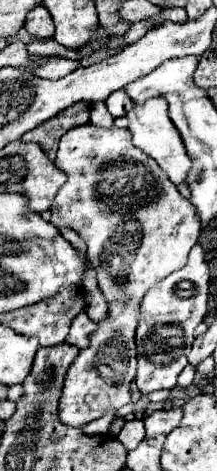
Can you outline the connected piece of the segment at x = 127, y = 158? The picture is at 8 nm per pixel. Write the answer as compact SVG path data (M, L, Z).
M94 124L72 128L60 140L56 164L66 172L68 180L54 198L54 204L50 208L50 222L58 228L72 228L86 242L88 262L98 272L100 290L108 300L110 312L106 320L98 322L98 330L90 336L90 346L82 350L70 366L58 404L60 422L66 426L82 428L92 420L98 420L106 412L118 410L124 404L132 402L130 384L136 378L134 330L138 326L136 318L140 302L154 282L160 282L170 272L186 264L190 248L198 242L200 222L194 206L178 192L178 188L166 178L166 174L162 174L156 162L132 144L130 130L120 130L116 126L98 128Z

